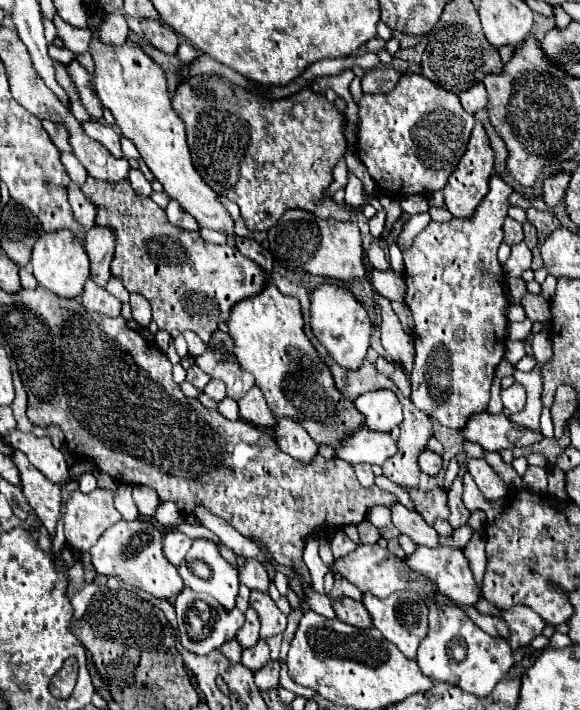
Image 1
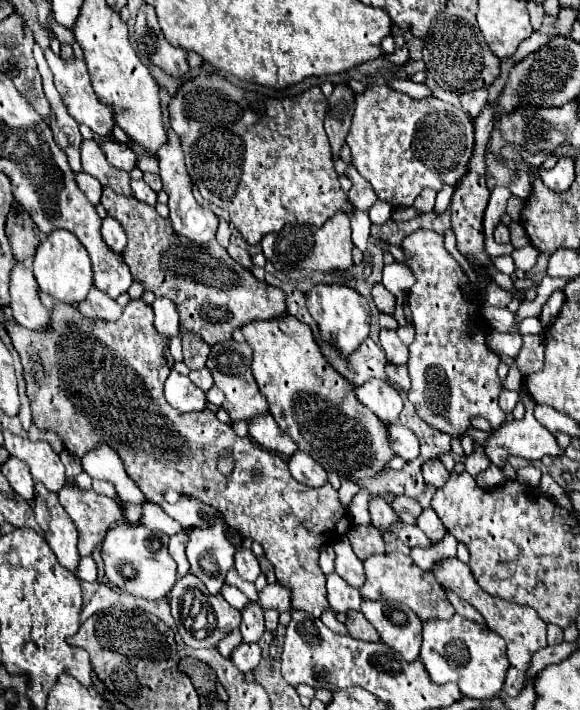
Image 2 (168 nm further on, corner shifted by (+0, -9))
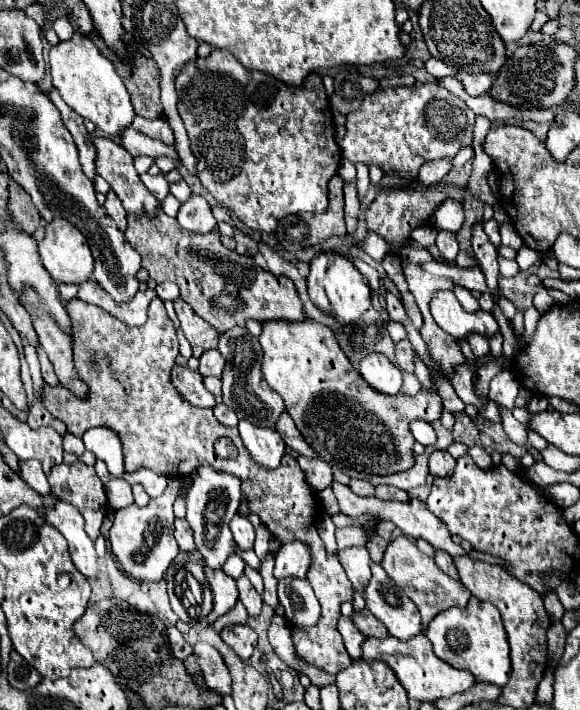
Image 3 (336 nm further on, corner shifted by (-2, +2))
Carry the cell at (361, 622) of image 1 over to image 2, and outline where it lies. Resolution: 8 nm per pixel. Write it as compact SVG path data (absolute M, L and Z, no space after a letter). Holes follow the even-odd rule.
M348 611L348 619L346 619L346 627L348 627L348 635L360 639L360 641L380 641L380 637L376 635L376 629L364 619L364 615L356 613L356 611Z

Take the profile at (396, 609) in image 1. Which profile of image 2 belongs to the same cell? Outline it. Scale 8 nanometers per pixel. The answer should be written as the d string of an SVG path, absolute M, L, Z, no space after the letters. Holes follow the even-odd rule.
M362 599L362 613L388 647L398 651L406 661L414 661L418 657L422 621L408 605L386 599Z

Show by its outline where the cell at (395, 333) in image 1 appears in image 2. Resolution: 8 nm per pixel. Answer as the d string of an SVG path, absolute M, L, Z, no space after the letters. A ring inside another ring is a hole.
M382 329L380 331L380 343L386 351L386 357L390 363L396 363L396 365L404 365L408 361L408 347L400 341L398 333L396 331L390 331L390 329Z

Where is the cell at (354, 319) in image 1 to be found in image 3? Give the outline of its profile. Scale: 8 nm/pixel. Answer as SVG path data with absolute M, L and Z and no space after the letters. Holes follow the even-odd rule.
M320 254L310 262L310 274L308 274L308 296L314 306L318 306L322 312L334 316L340 324L354 324L360 320L360 316L372 306L370 298L370 286L368 280L358 272L358 268L352 264L352 260L340 256L340 254Z

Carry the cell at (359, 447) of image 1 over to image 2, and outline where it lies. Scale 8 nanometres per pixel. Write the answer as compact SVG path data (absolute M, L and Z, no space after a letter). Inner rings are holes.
M392 423L392 427L390 427L390 447L396 451L396 455L400 455L408 461L416 459L420 455L420 443L418 443L416 435L400 423Z

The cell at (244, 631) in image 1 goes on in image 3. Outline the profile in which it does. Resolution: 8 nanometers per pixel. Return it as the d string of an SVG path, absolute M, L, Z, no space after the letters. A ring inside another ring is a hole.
M244 574L236 580L236 584L238 584L238 592L240 592L240 598L238 598L238 600L246 606L248 614L250 614L252 618L258 618L260 612L262 612L262 606L264 606L262 596L252 588L250 580L248 580Z

